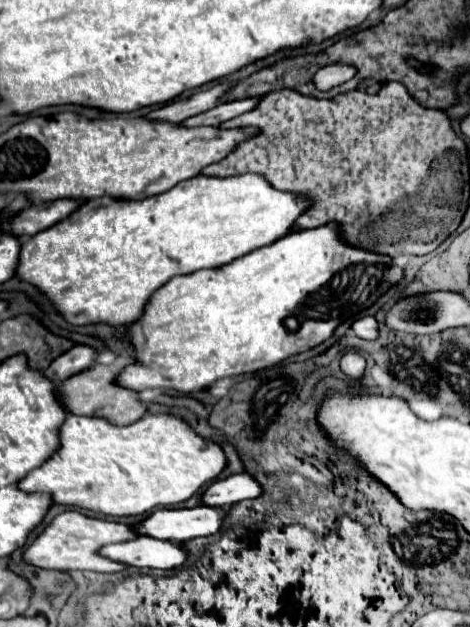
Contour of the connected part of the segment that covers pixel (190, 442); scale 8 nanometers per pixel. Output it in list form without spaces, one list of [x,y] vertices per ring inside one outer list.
[[[171,414],[143,416],[129,426],[115,428],[107,420],[87,416],[67,416],[59,426],[59,448],[39,468],[31,470],[17,488],[23,492],[47,492],[53,504],[99,512],[103,516],[139,516],[149,514],[155,508],[165,508],[191,498],[199,488],[213,482],[225,468],[223,450],[197,436],[187,422]]]

